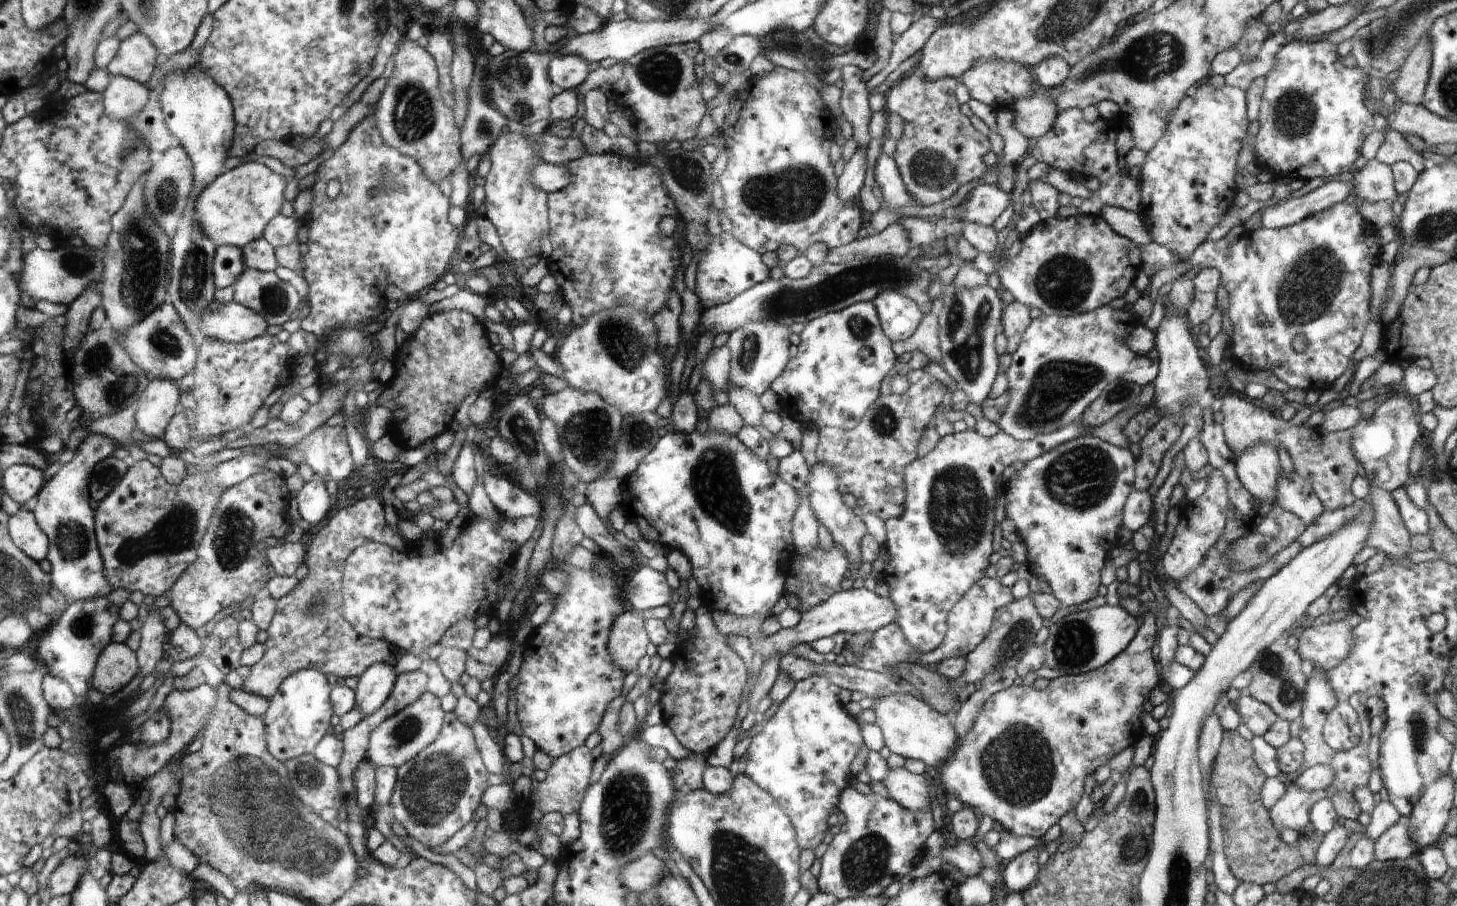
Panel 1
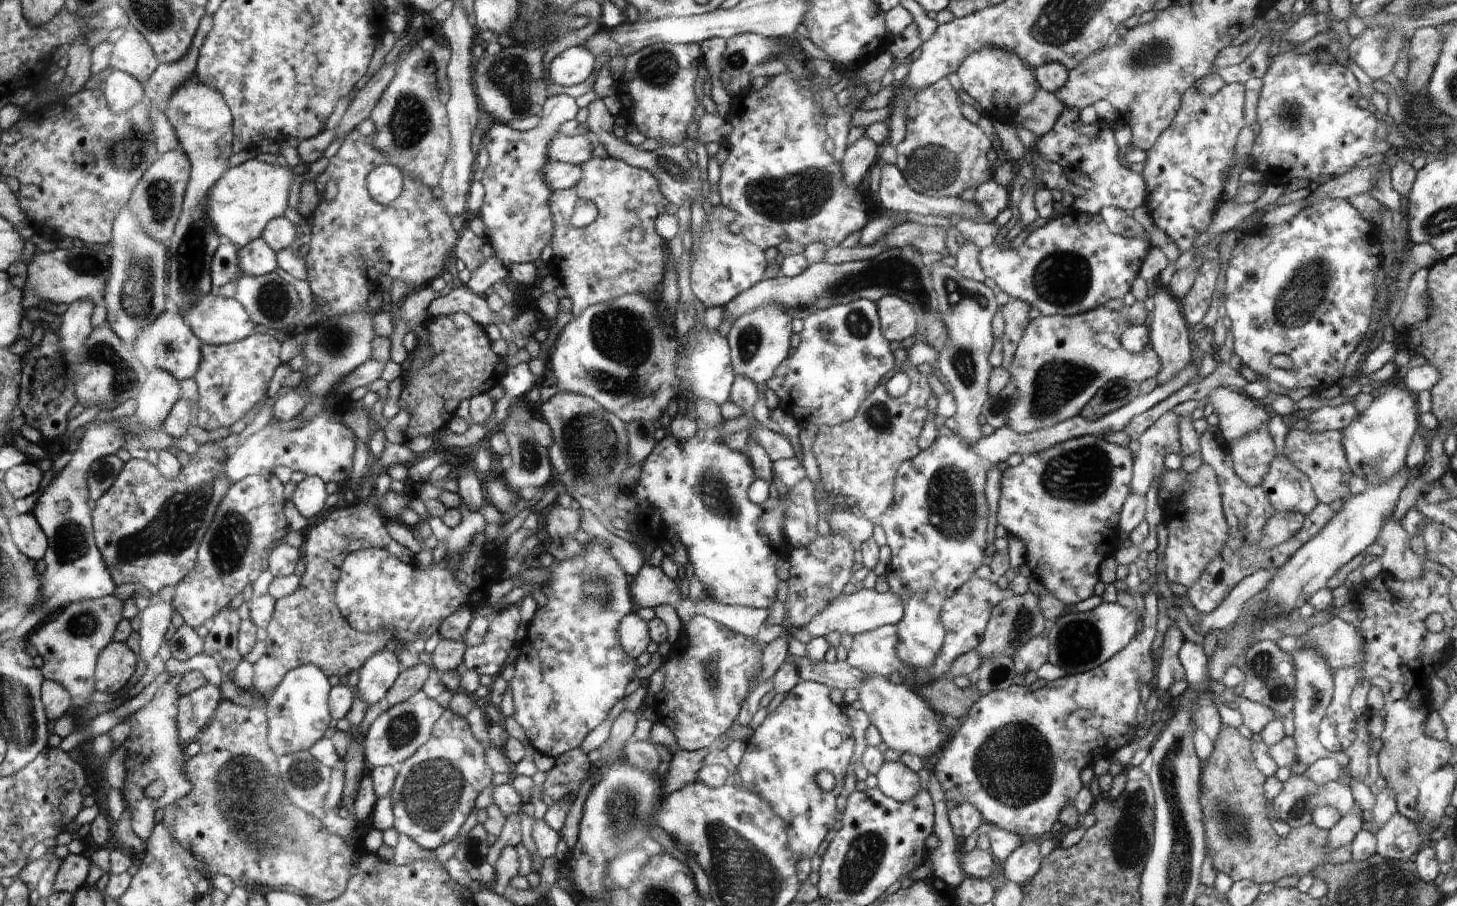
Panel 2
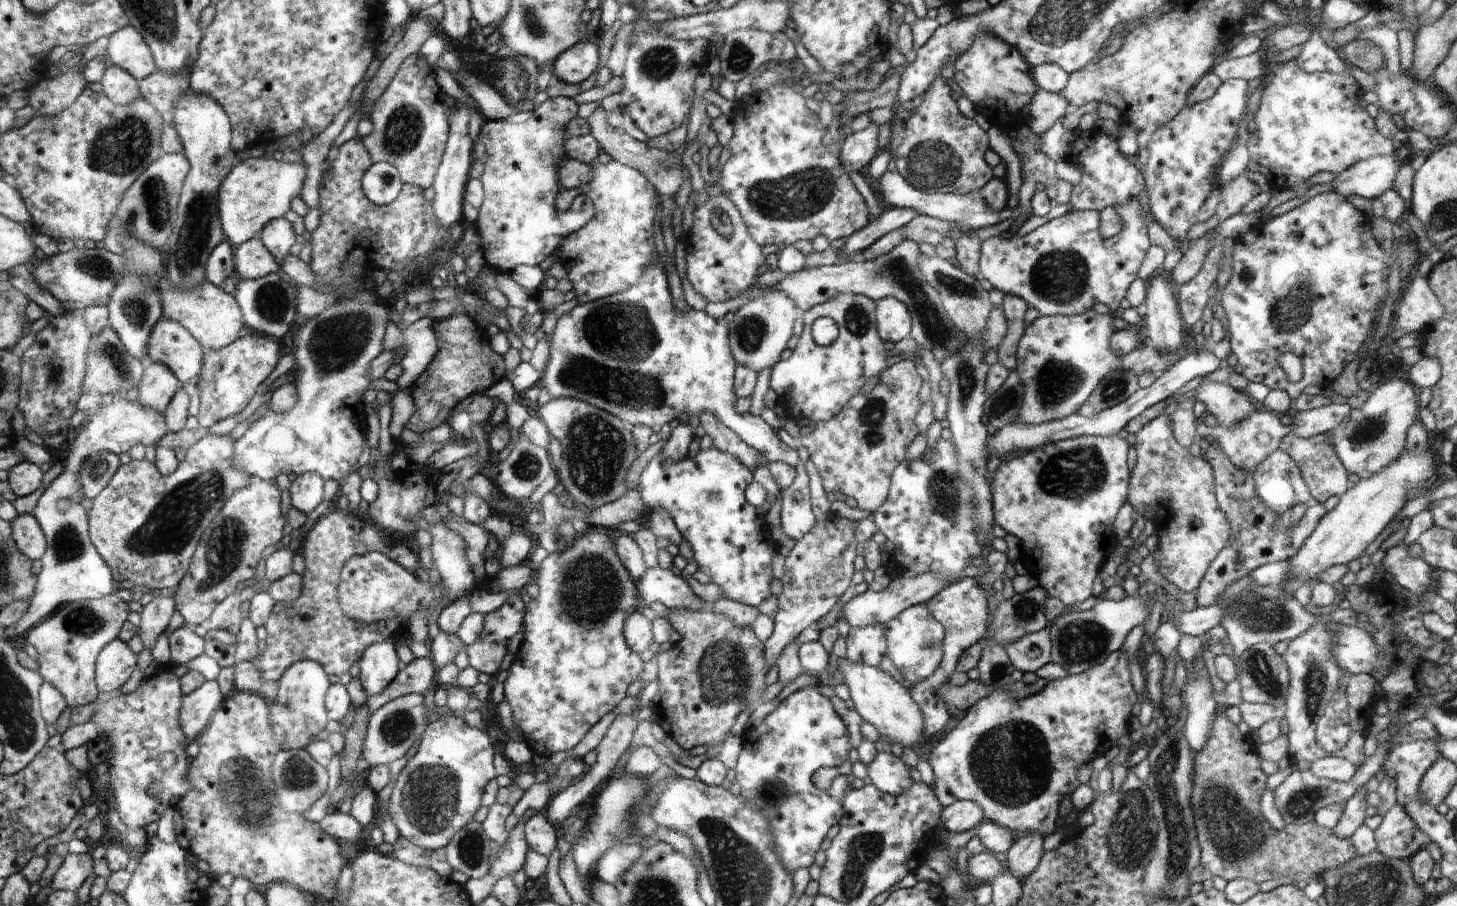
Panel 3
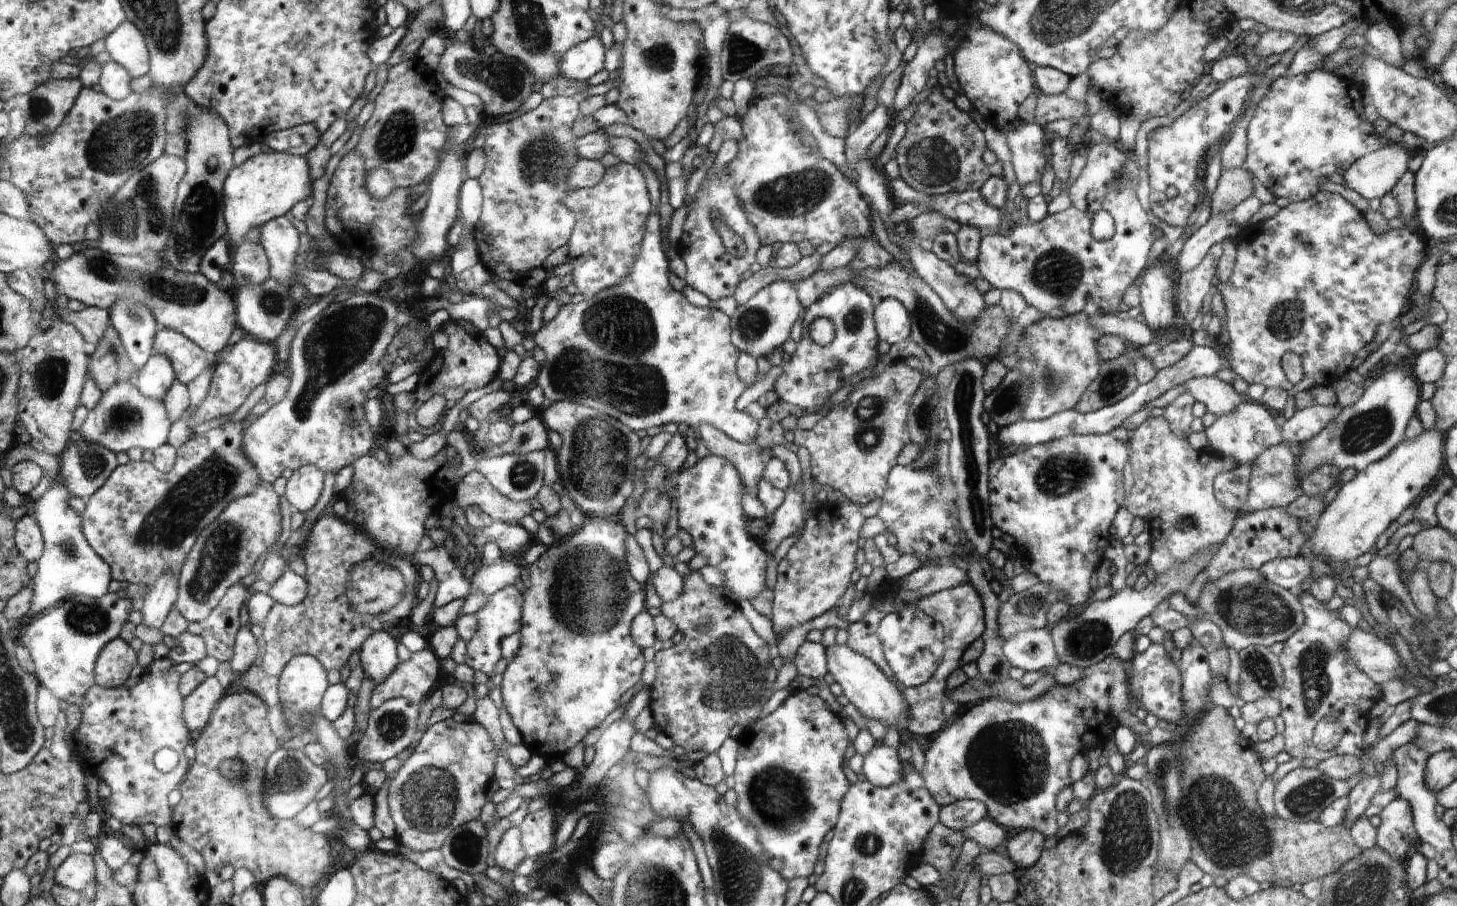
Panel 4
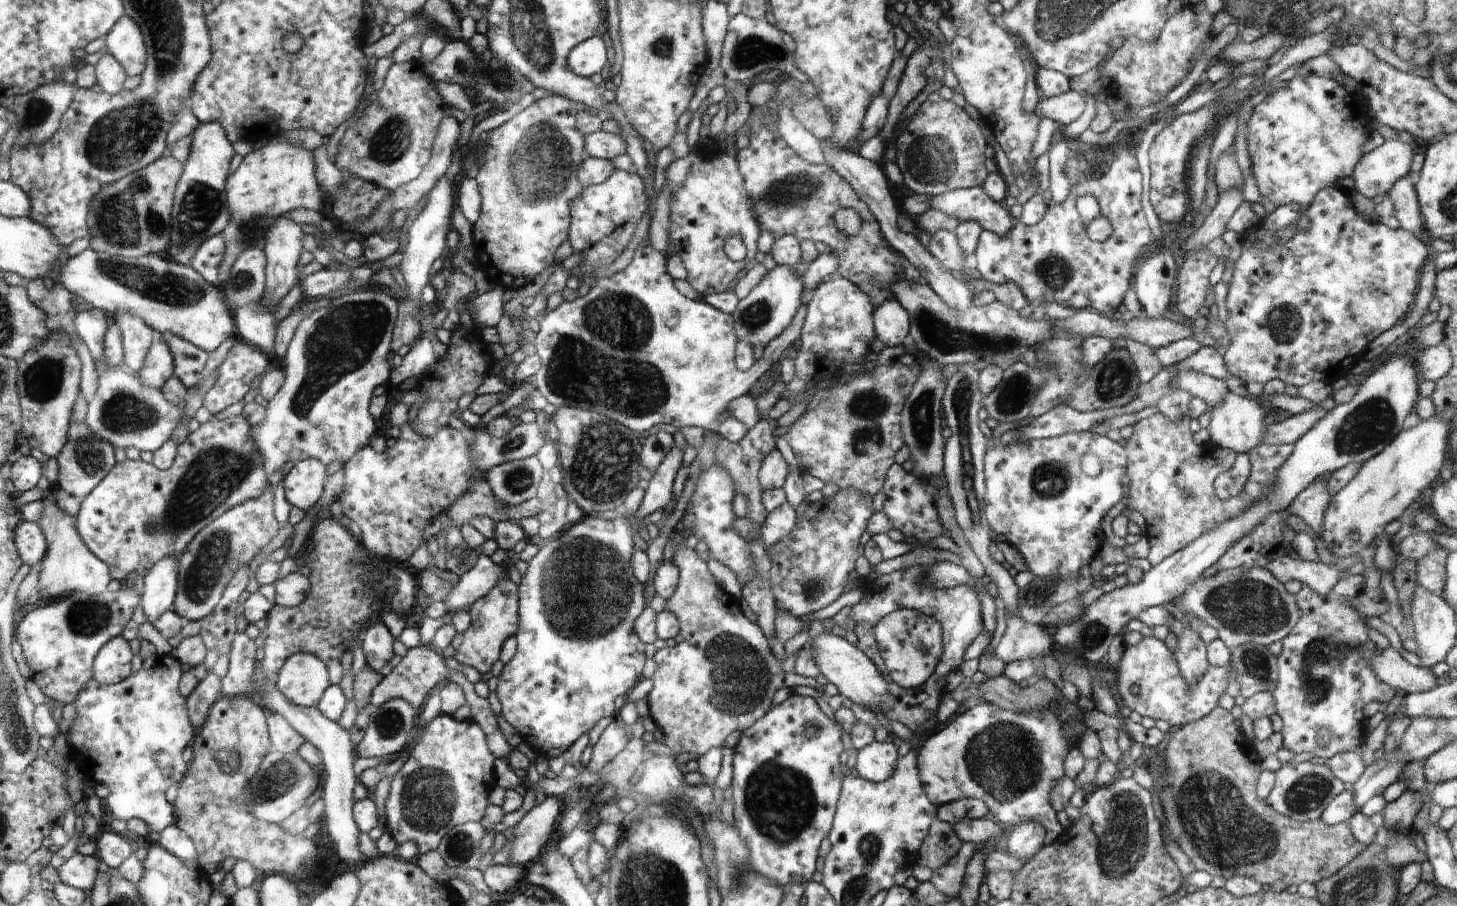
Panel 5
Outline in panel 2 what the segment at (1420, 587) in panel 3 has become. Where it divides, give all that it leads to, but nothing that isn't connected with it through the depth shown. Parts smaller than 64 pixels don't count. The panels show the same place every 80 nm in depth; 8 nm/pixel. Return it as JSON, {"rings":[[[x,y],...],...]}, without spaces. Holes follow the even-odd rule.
{"rings":[[[1388,515],[1375,540],[1384,547],[1381,555],[1383,571],[1403,581],[1419,577],[1423,571],[1424,558],[1412,550],[1410,539],[1401,521]]]}

